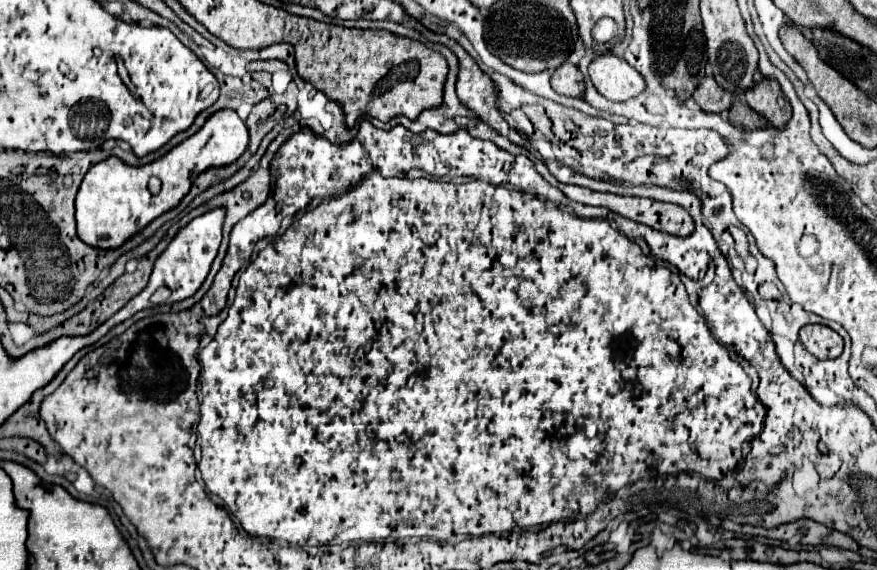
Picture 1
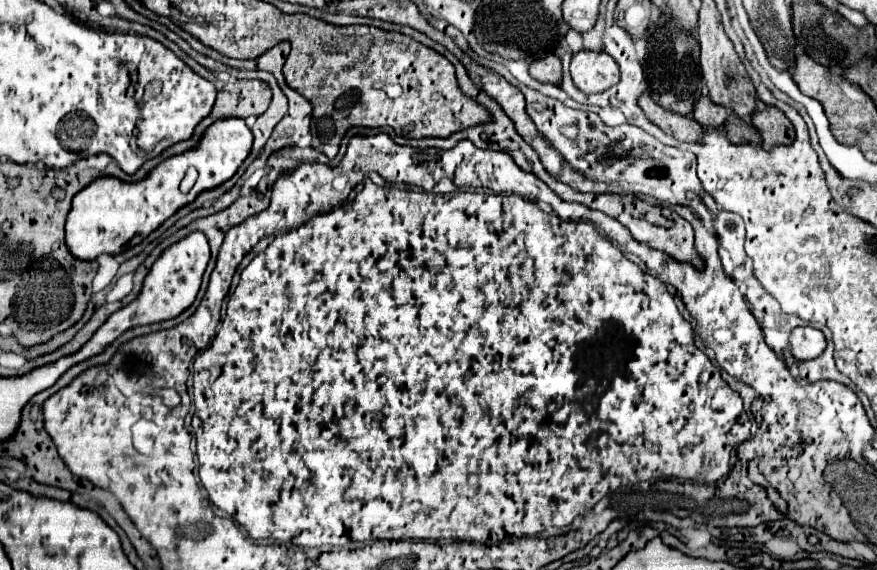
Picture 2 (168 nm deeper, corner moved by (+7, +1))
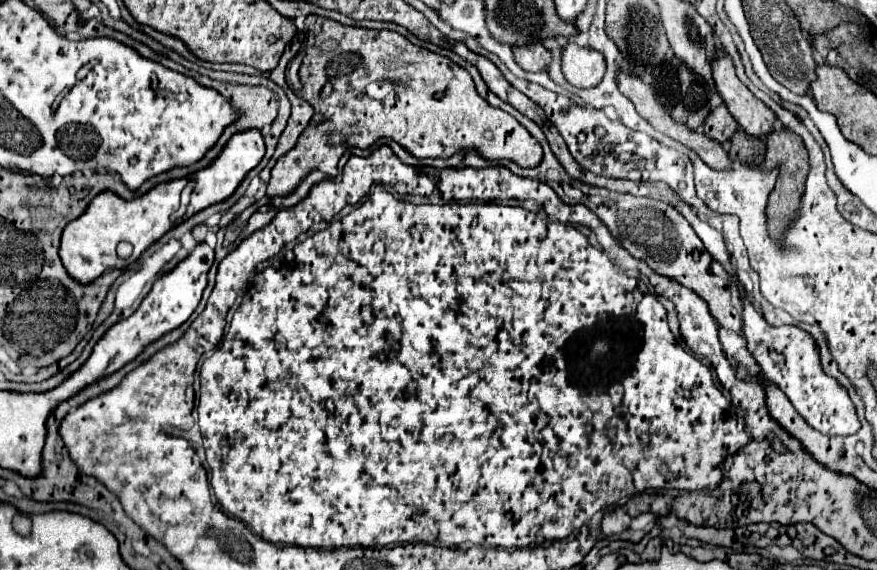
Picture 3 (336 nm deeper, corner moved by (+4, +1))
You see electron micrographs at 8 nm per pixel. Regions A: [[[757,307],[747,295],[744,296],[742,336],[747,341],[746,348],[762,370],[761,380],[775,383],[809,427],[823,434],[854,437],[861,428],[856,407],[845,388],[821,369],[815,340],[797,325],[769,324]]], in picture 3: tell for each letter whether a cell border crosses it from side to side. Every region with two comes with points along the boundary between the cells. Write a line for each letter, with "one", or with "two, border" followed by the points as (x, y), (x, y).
A: one

